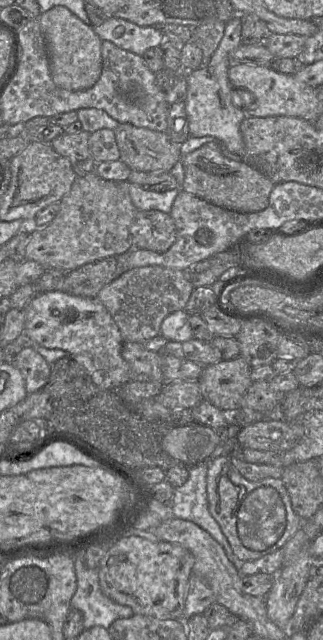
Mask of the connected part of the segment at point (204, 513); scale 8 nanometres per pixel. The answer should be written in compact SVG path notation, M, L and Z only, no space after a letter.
M209 463L189 467L184 485L174 489L170 507L174 518L193 522L207 531L224 549L232 562L237 562L231 546L212 517L207 501L207 471Z

